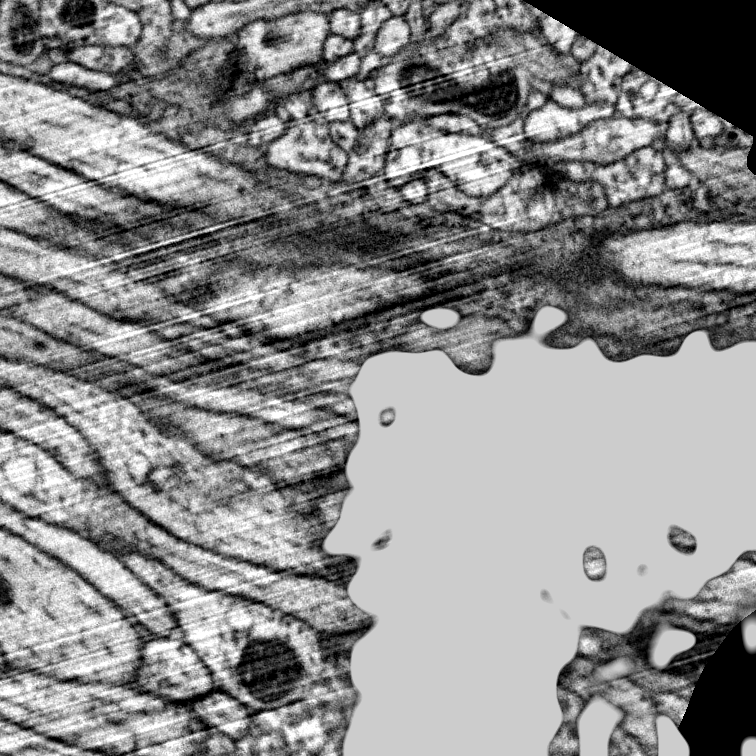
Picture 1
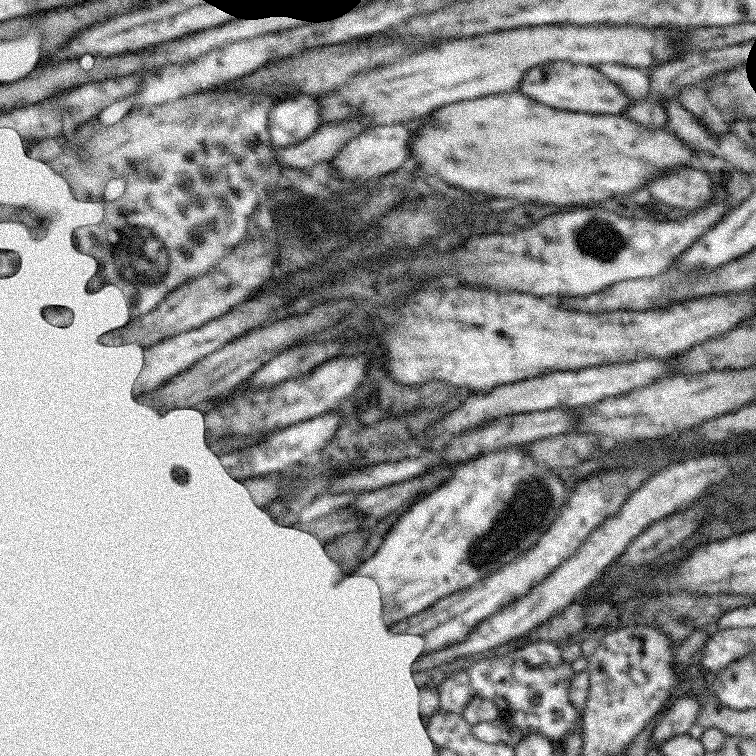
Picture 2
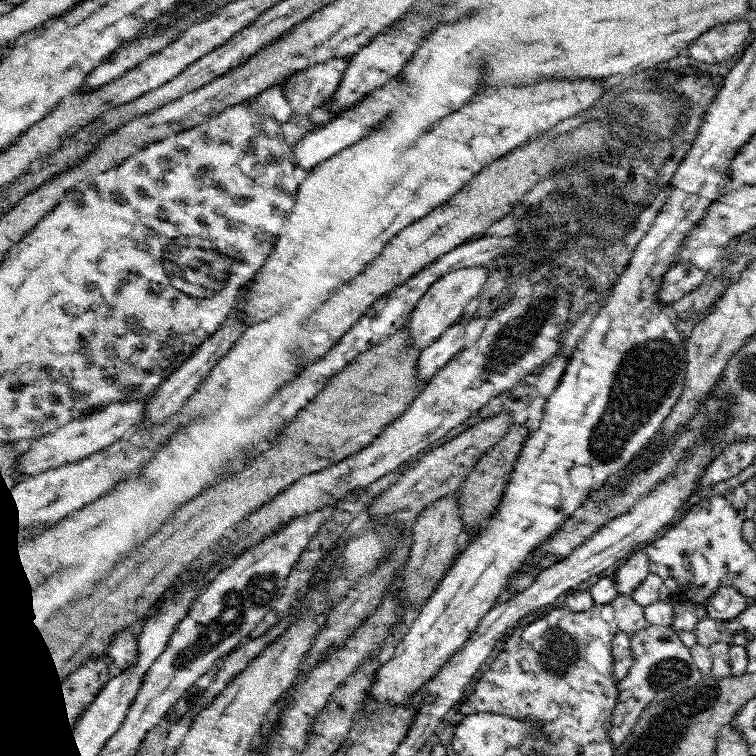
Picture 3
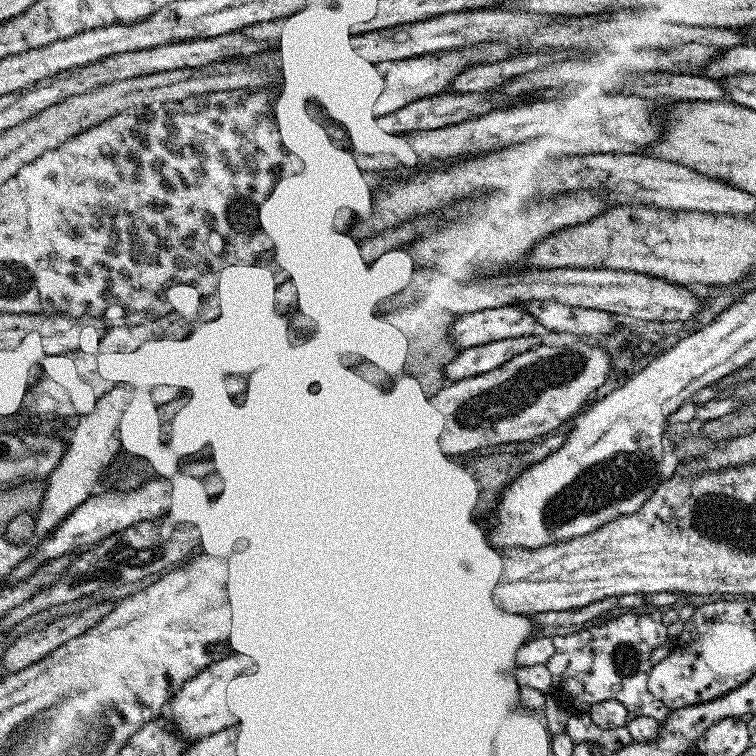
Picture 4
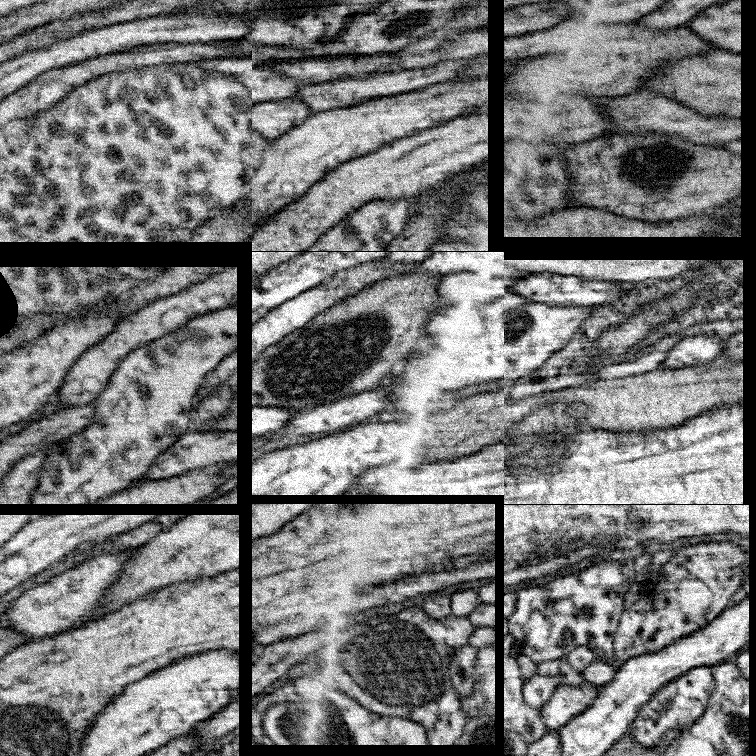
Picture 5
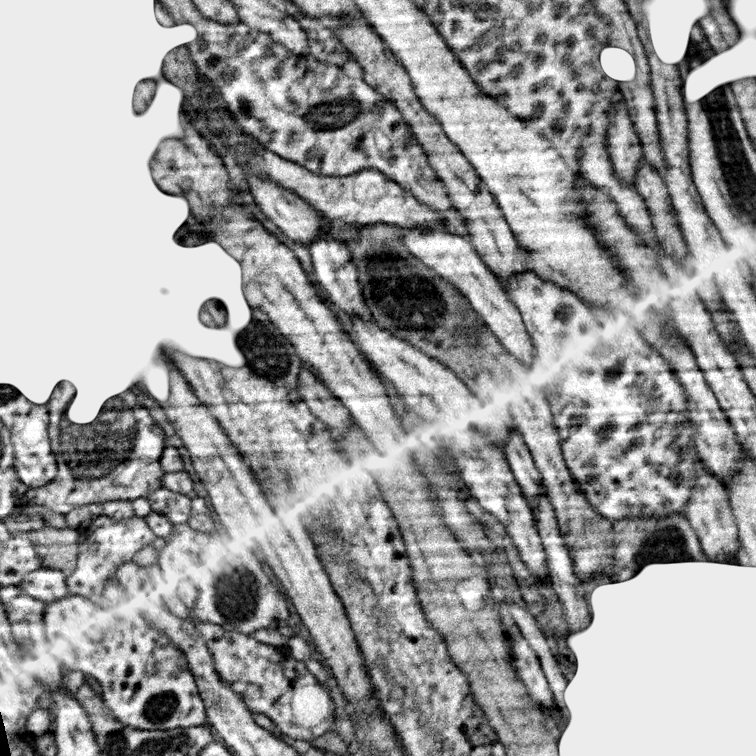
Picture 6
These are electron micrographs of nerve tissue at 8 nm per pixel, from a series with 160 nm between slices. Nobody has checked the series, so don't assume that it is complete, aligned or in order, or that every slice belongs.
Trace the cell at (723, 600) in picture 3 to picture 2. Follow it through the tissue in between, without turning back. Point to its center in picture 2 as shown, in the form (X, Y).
(534, 753)

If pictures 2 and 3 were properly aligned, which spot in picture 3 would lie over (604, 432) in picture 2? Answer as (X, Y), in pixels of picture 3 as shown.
(696, 291)

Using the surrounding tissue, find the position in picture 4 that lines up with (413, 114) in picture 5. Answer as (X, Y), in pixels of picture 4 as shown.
(478, 158)

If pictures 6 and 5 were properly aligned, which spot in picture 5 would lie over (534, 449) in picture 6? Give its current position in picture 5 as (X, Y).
(522, 287)

